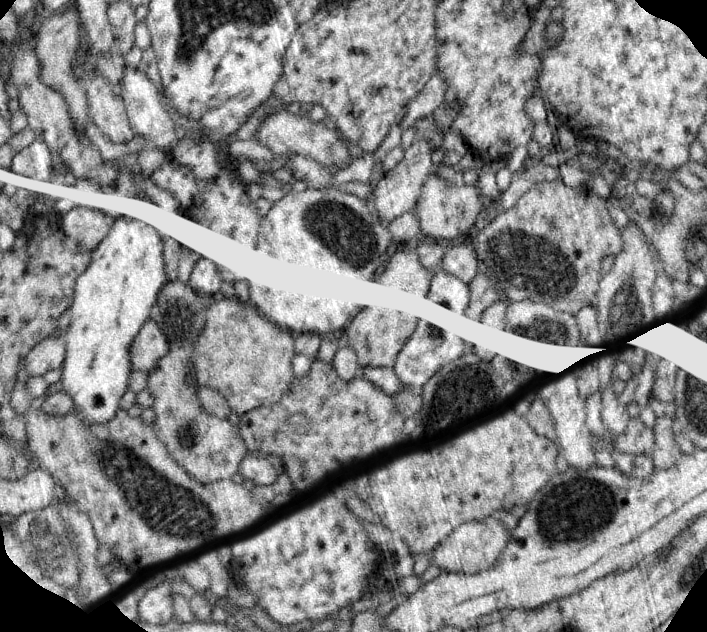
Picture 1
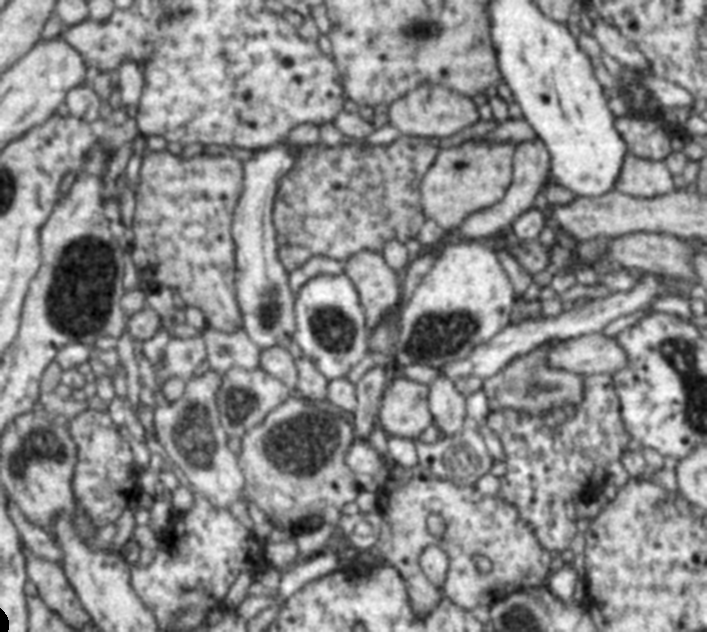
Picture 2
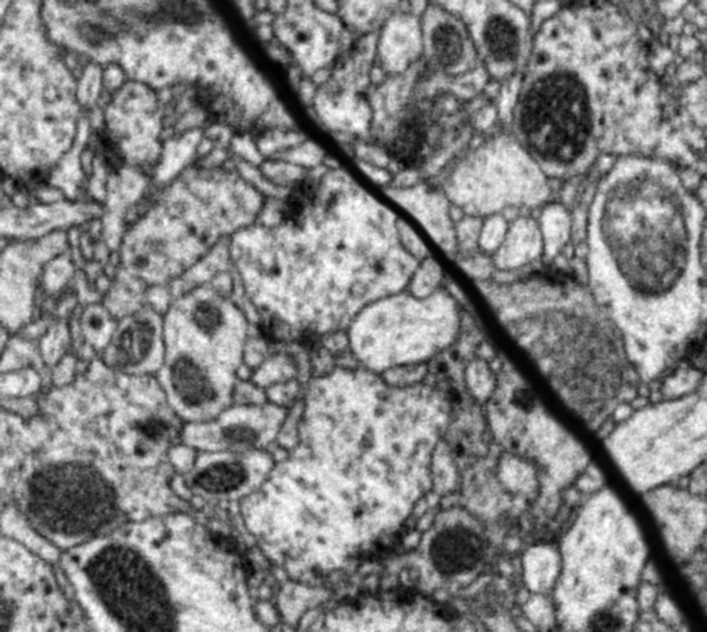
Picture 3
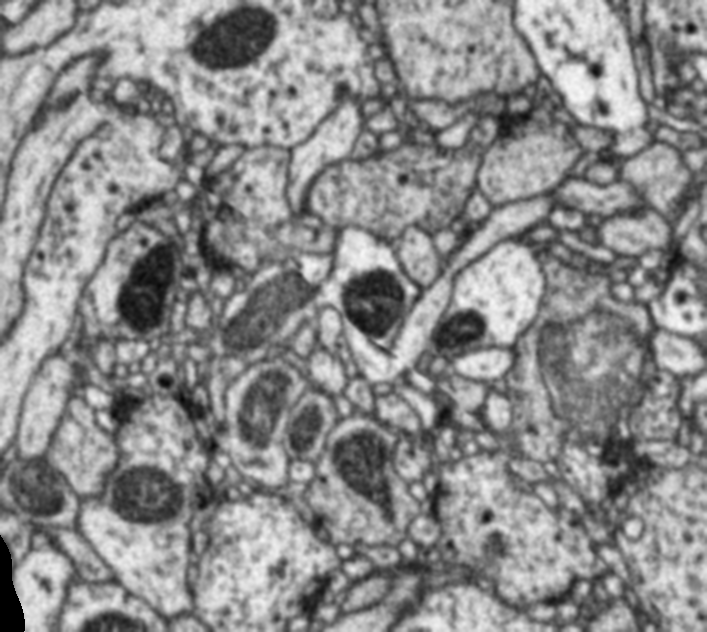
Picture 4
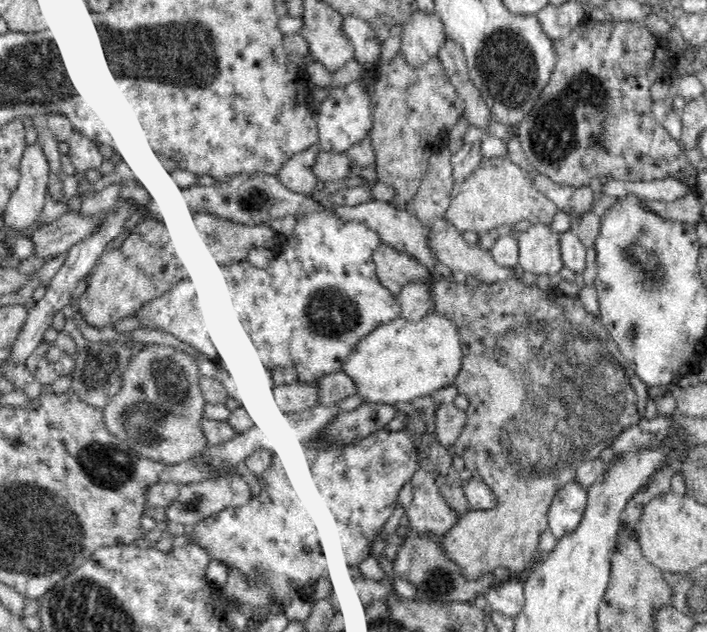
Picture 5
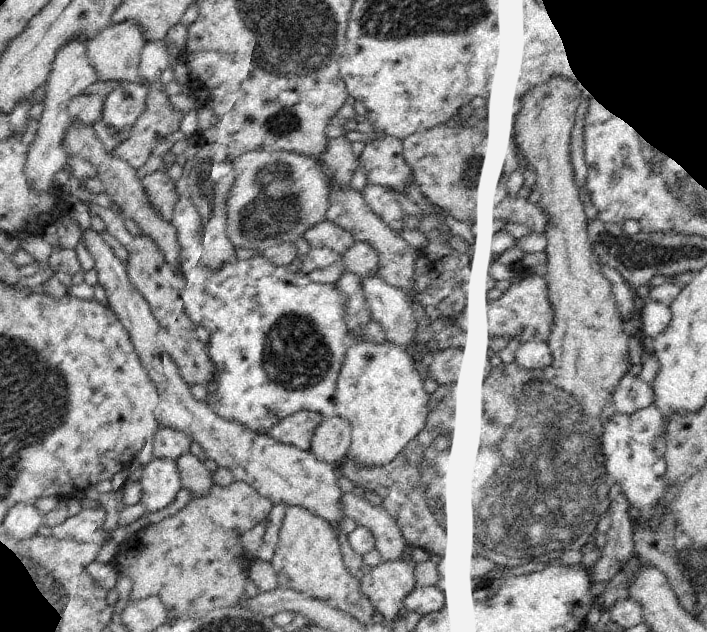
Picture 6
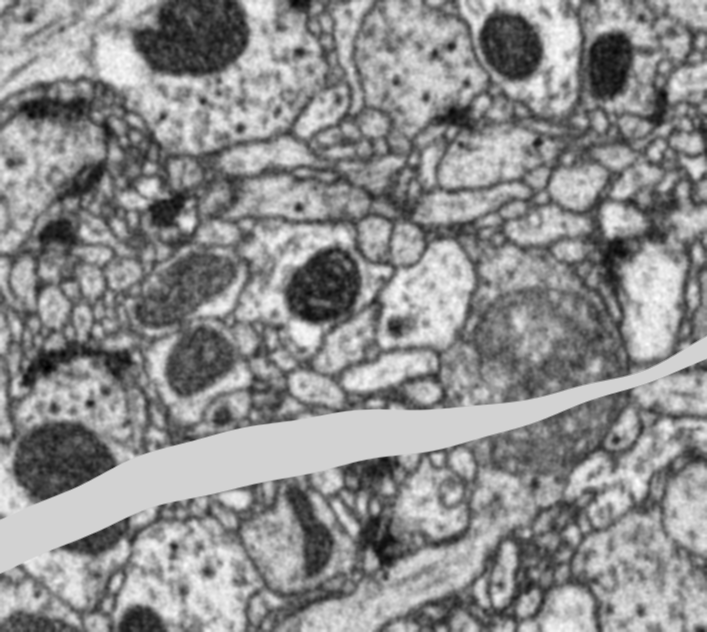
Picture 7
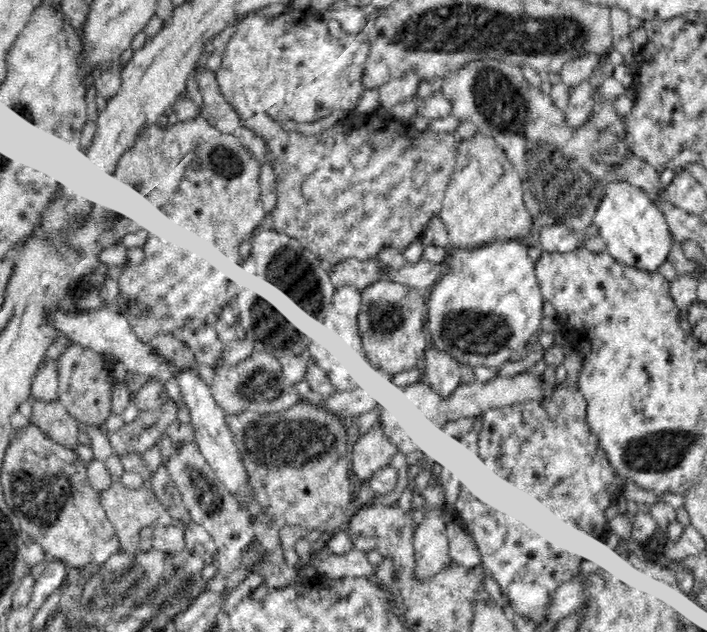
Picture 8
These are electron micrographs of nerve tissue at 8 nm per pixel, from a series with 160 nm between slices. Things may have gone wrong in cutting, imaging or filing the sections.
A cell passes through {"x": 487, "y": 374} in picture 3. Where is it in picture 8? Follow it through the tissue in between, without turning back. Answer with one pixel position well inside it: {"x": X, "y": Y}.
{"x": 372, "y": 451}

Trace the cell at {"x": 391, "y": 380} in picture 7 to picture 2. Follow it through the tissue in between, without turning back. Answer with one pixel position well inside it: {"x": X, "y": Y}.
{"x": 527, "y": 335}

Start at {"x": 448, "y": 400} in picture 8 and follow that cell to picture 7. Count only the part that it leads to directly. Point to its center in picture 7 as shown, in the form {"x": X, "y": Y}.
{"x": 698, "y": 392}

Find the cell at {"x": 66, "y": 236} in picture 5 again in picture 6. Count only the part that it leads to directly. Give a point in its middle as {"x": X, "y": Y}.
{"x": 283, "y": 474}

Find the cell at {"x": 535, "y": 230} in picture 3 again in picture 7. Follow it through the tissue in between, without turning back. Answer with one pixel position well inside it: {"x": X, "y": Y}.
{"x": 577, "y": 188}

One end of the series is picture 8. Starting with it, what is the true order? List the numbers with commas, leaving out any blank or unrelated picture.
8, 1, 2, 4, 7, 6, 5, 3

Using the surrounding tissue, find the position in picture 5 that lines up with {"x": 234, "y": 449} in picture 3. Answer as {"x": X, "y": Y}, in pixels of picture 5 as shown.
{"x": 195, "y": 486}

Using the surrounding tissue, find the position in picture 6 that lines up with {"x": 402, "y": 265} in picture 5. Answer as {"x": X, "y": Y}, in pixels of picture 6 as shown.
{"x": 302, "y": 448}

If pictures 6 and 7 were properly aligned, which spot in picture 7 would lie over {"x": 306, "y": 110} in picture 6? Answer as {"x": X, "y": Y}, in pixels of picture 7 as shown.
{"x": 142, "y": 434}

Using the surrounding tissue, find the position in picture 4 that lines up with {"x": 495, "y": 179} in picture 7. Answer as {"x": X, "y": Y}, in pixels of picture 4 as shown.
{"x": 544, "y": 179}

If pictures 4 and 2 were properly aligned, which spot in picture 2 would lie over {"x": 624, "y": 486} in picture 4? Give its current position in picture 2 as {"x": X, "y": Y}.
{"x": 586, "y": 495}

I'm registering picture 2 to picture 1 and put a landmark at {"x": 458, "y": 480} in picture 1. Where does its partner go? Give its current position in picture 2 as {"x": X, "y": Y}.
{"x": 177, "y": 226}

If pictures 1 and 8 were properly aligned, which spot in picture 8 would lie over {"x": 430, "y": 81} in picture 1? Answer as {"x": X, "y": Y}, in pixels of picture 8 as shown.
{"x": 469, "y": 528}

